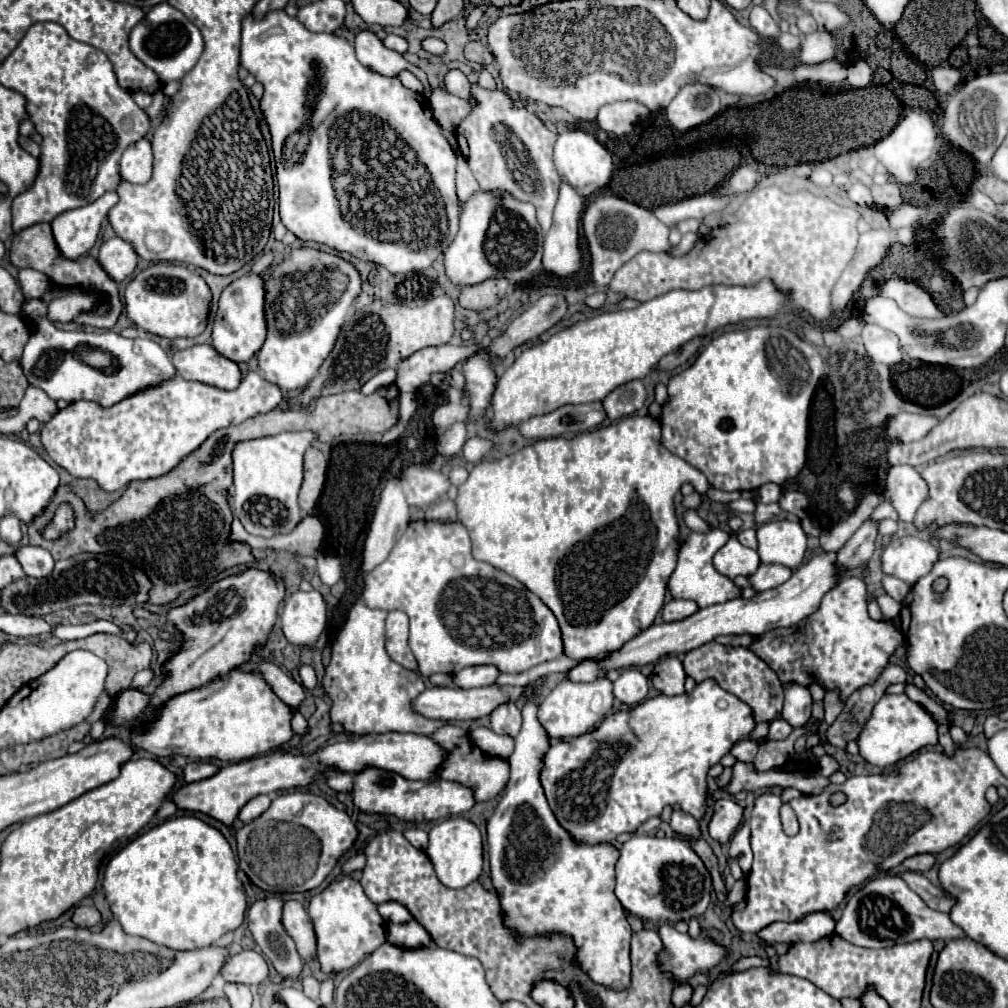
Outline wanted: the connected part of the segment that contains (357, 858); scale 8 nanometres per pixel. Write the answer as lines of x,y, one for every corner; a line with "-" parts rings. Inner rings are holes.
358,853
354,857
350,858
342,866
342,872
346,875
351,875
357,870
362,870
365,866
366,856
363,853

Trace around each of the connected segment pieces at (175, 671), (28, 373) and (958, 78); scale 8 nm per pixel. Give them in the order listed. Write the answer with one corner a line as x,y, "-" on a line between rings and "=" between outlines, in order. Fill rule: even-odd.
250,568
238,576
214,582
204,594
198,594
184,606
178,606
168,612
168,622
184,632
184,642
180,650
164,666
164,682
152,694
152,704
144,712
144,718
150,720
162,704
174,696
174,692
186,692
190,688
200,688
206,680
214,676
224,676
232,668
250,660
254,646
264,644
276,618
278,608
284,600
284,584
276,580
270,572
=
46,318
34,320
20,366
28,384
44,390
52,400
88,400
102,408
110,408
128,396
160,386
176,376
176,368
168,354
150,338
130,340
114,330
66,332
=
947,62
932,70
932,82
939,95
950,94
964,80
963,73

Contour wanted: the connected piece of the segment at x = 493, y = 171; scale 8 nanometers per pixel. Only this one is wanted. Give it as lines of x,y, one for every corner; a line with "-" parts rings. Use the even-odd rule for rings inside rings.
474,84
472,94
478,104
458,126
456,138
474,178
482,190
508,190
514,198
534,204
538,222
542,230
548,232
560,184
560,176
552,162
552,148
558,134
550,132
542,120
528,110
510,108
510,98
502,90
484,90

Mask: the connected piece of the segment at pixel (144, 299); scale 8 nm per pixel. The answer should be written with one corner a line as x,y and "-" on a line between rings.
158,262
134,276
134,280
124,290
124,306
126,316
138,328
154,336
164,338
180,338
180,336
198,336
206,328
208,308
210,308
210,288
204,278
198,274
198,292
196,292
196,272
192,272
184,264

